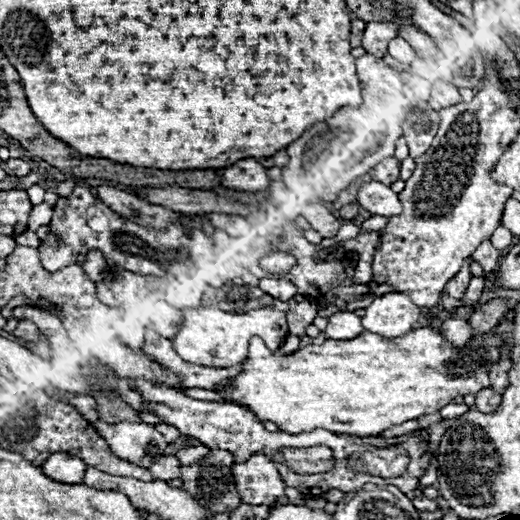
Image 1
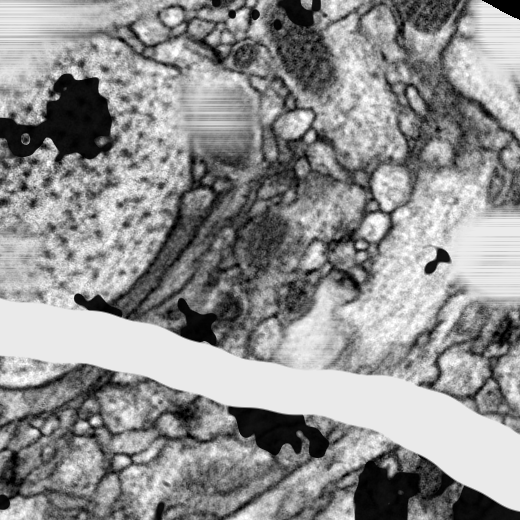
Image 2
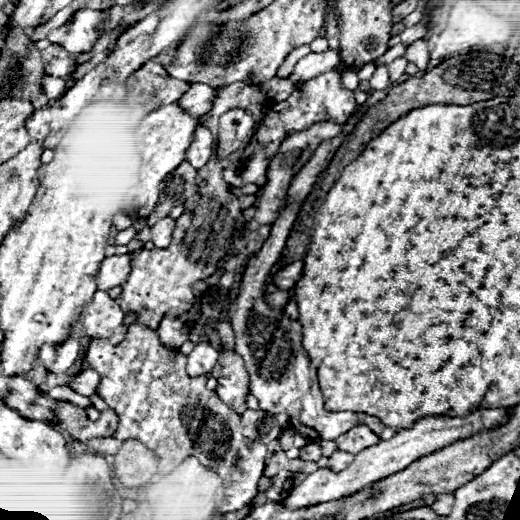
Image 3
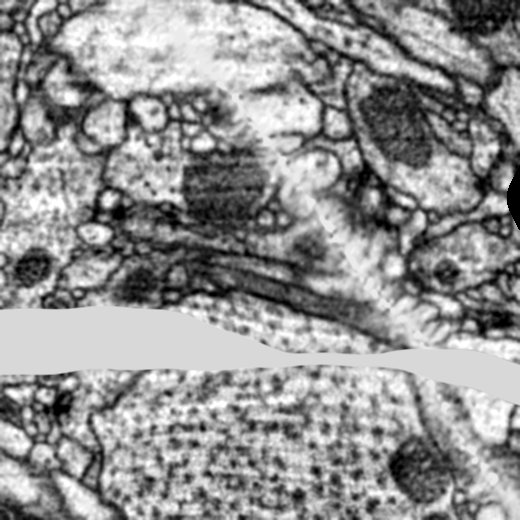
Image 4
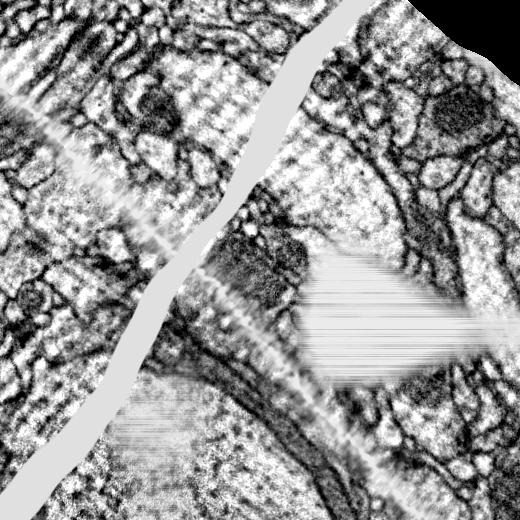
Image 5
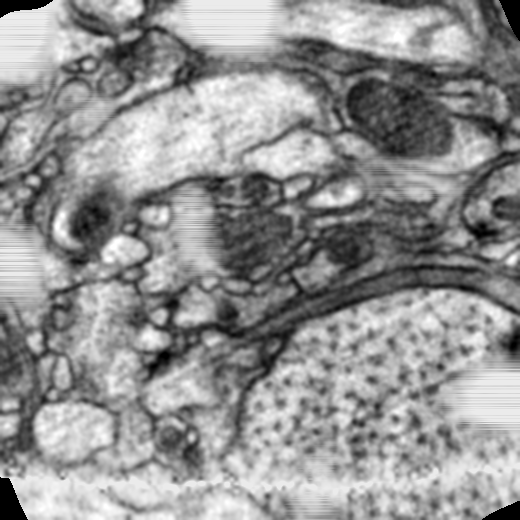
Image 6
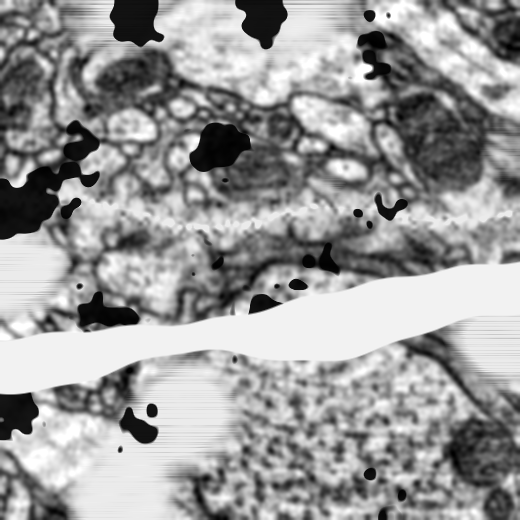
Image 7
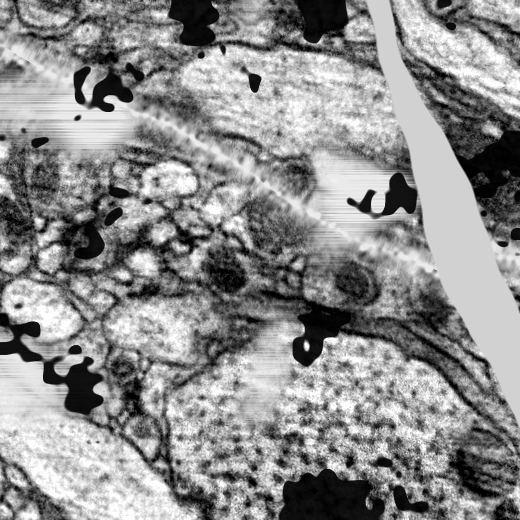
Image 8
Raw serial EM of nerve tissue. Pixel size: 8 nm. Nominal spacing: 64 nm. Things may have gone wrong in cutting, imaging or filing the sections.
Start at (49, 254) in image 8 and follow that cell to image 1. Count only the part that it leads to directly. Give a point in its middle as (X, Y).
(516, 216)

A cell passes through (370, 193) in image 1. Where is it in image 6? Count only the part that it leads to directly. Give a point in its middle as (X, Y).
(150, 339)

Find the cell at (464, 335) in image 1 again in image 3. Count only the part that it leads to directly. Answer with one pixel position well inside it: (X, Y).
(58, 357)

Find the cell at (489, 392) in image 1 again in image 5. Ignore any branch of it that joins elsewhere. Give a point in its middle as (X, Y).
(104, 8)

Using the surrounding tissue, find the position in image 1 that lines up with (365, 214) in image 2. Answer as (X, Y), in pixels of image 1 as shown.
(347, 309)

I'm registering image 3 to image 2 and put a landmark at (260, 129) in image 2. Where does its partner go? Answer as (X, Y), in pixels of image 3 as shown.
(238, 351)

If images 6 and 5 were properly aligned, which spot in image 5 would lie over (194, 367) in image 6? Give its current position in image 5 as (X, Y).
(105, 291)

